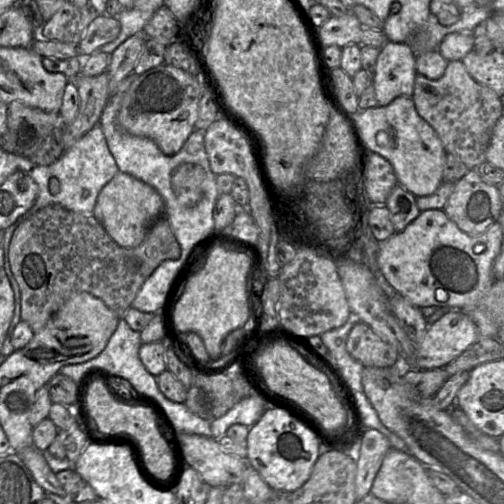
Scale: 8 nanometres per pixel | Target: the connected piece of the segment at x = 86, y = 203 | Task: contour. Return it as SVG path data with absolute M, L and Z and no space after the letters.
M100 124L94 126L50 166L36 166L28 158L16 153L9 153L9 161L14 163L16 170L29 173L38 186L38 195L33 206L10 226L13 231L37 211L52 204L81 214L93 214L99 193L119 172Z

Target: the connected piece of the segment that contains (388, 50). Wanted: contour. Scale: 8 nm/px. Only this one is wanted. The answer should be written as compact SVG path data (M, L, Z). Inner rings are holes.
M387 41L371 75L378 106L387 106L400 96L411 97L417 75L415 54L405 43Z

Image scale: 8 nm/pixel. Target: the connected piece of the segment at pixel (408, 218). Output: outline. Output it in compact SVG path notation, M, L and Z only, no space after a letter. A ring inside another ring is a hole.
M399 184L391 190L385 206L396 232L403 231L420 214L416 197Z

